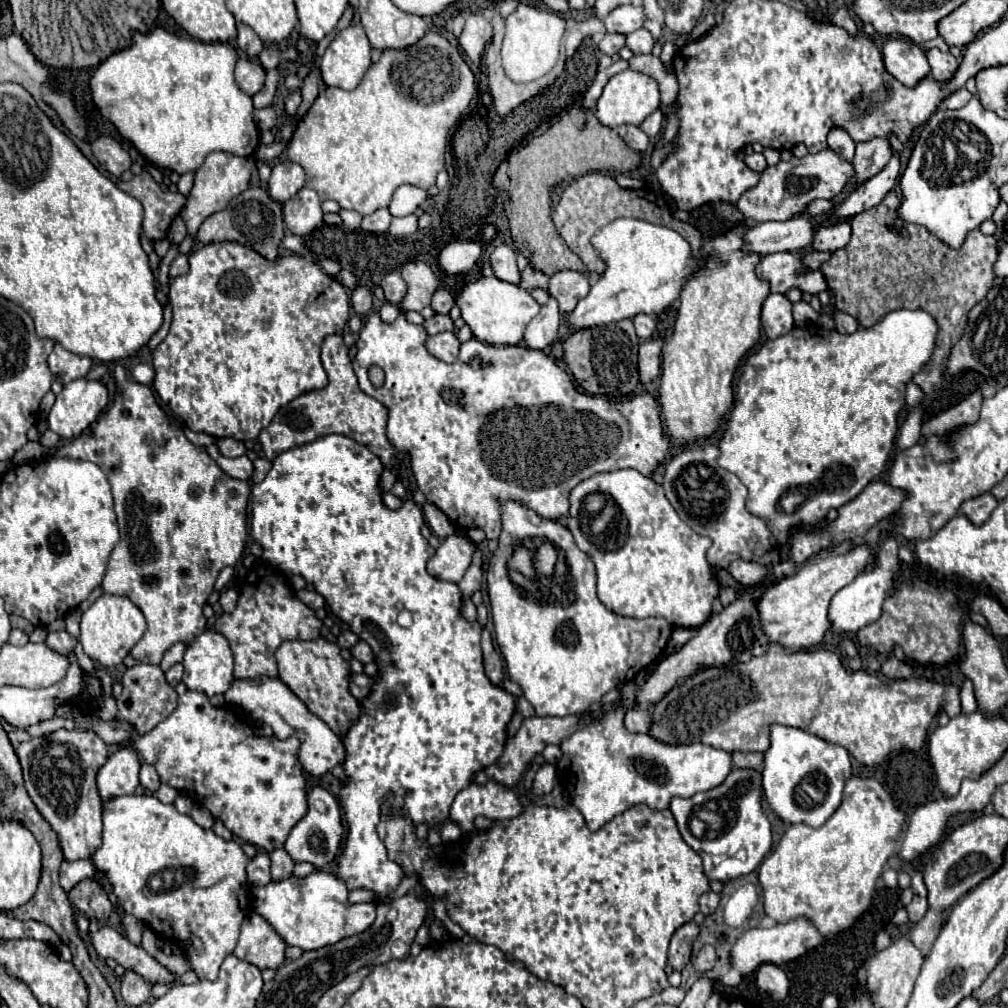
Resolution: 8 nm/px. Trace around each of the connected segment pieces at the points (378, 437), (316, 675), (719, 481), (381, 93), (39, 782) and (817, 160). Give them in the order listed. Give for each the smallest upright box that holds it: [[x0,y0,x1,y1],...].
[[259,335,397,467],[277,639,359,735],[663,445,777,569],[287,31,475,215],[13,729,107,861],[735,149,853,221]]

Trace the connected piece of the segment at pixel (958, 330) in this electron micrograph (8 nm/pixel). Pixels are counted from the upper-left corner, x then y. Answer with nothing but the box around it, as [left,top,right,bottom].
[821,191,997,395]

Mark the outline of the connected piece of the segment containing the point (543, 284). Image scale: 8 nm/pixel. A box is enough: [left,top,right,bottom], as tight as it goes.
[519,265,549,291]

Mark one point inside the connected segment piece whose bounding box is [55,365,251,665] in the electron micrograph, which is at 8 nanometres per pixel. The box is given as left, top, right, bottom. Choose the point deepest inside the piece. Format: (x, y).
(181, 519)

